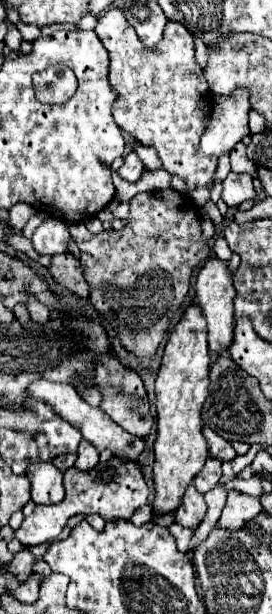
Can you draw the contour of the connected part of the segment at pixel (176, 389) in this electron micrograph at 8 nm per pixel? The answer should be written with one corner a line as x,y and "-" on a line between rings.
191,302
165,344
163,364
155,380
155,394
157,394
155,404
157,404
157,424
159,424
155,440
155,462
153,462
155,516
171,514
179,508
185,488
191,484
195,474
199,474
205,460
209,458
209,446
201,432
201,406
207,398
209,366
211,366
211,356
207,348
207,322
199,306

